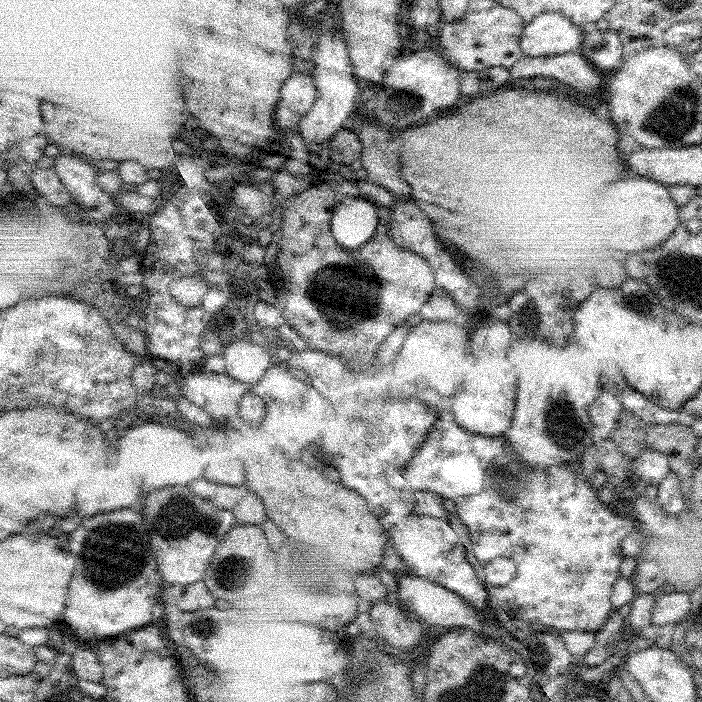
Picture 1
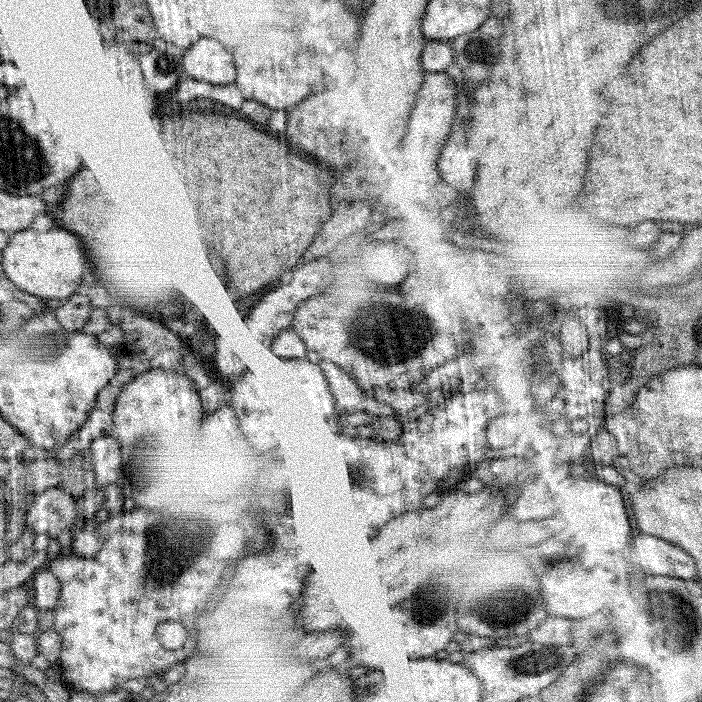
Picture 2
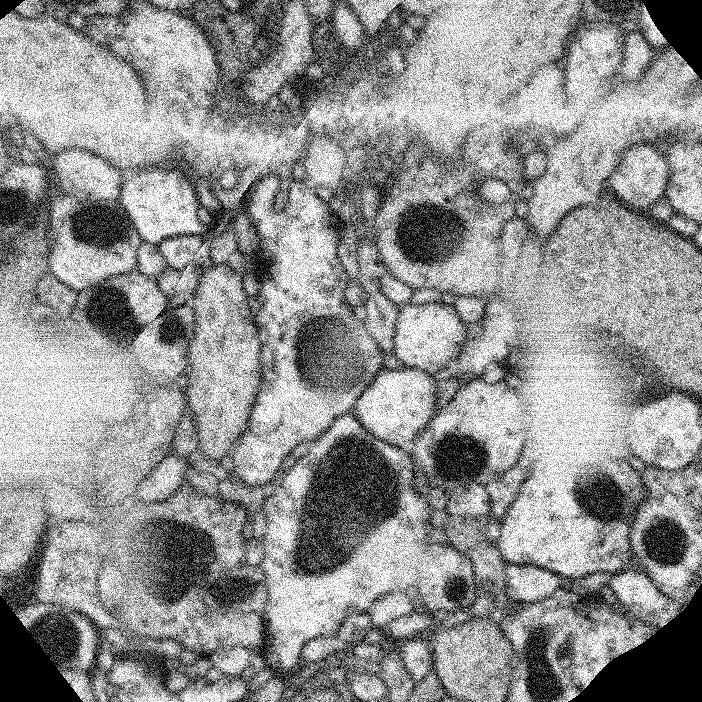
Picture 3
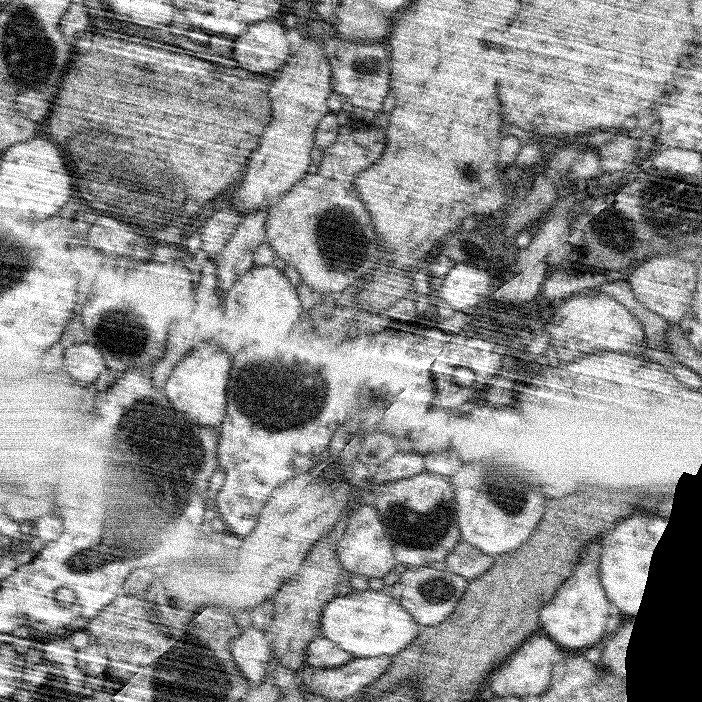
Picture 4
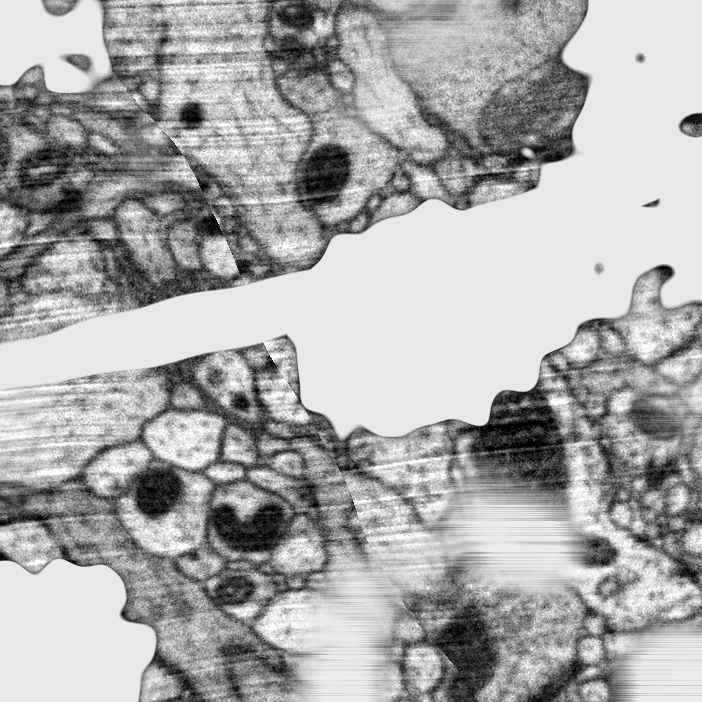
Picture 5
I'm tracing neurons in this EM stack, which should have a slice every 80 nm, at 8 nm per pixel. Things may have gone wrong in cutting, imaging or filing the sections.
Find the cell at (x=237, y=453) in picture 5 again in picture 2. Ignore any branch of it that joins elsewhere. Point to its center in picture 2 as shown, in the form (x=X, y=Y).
(x=532, y=504)

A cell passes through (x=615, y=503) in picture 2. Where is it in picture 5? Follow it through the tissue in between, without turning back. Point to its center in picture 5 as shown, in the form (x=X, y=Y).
(x=187, y=440)

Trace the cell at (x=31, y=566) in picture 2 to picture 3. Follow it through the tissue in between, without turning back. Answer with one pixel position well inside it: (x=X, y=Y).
(x=414, y=653)

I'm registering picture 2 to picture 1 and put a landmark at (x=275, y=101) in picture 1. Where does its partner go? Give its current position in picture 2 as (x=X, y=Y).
(x=486, y=175)

